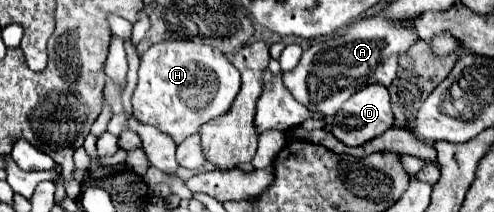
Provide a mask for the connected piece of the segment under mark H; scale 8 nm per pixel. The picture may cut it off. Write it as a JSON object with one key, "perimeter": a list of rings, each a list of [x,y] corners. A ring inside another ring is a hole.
{"perimeter":[[[168,40],[150,46],[140,58],[132,108],[140,122],[156,126],[180,144],[190,134],[196,134],[204,122],[228,112],[238,90],[240,74],[220,50],[188,40]]]}

